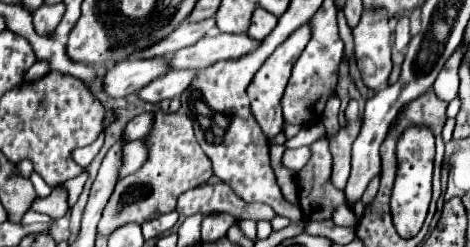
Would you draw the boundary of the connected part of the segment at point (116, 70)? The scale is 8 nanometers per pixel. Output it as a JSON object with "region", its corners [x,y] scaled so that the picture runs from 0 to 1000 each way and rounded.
{"region":[[[270,235],[249,251],[223,300],[223,364],[240,397],[270,389],[279,372],[296,372],[313,332],[364,291],[355,267],[355,235]]]}

